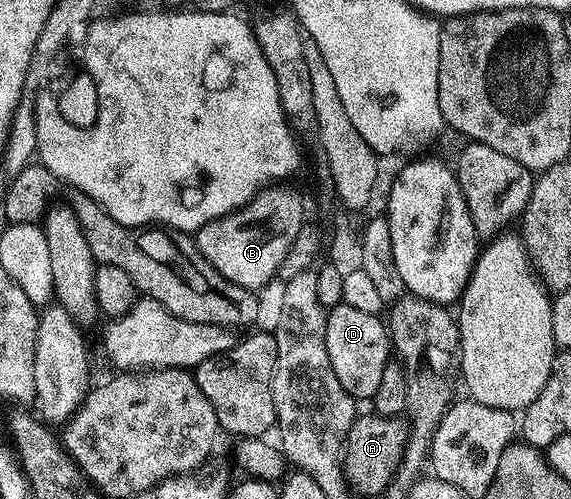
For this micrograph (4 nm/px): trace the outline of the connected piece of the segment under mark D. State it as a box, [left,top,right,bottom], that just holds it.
[326,303,392,399]

